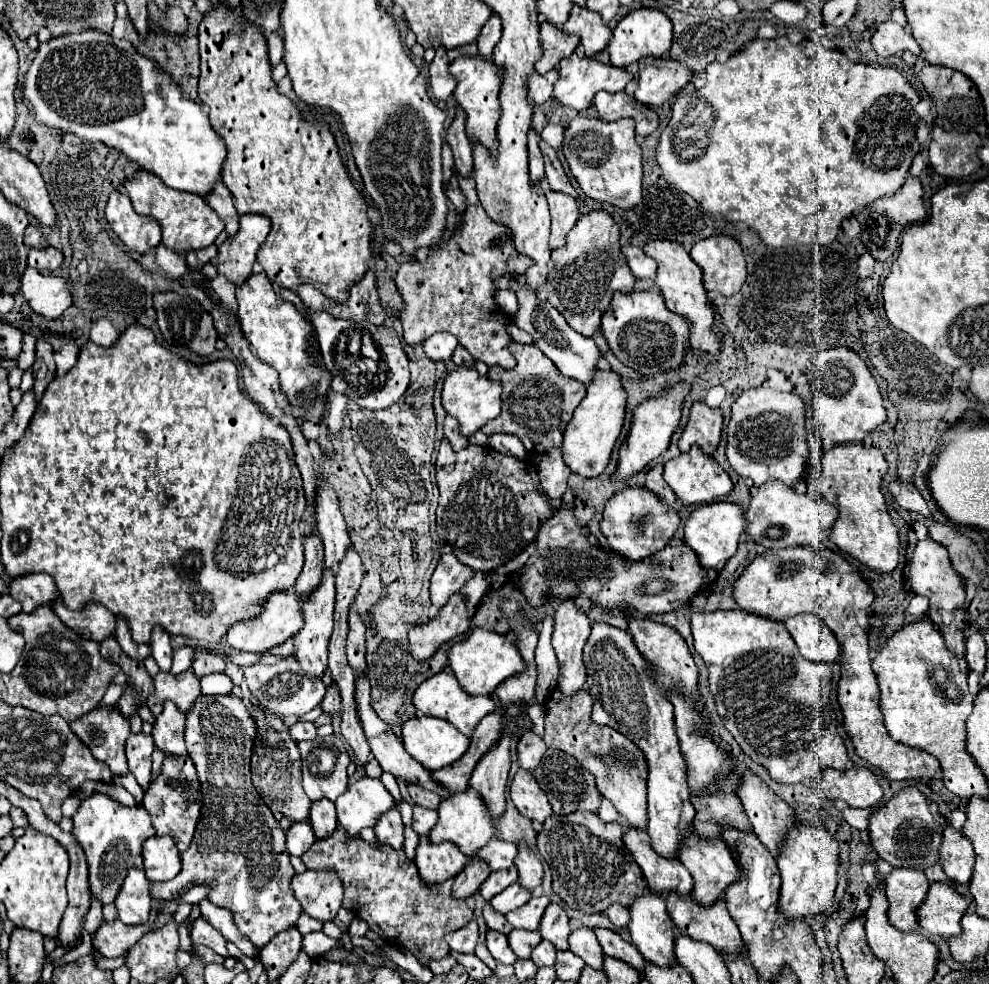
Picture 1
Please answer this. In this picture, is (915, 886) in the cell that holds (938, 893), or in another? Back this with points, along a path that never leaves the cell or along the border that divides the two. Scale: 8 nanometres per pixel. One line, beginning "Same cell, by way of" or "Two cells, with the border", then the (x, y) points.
Two cells, with the border (918, 928), (916, 911), (917, 908), (925, 901), (925, 898), (927, 897), (927, 892), (930, 888), (930, 883)

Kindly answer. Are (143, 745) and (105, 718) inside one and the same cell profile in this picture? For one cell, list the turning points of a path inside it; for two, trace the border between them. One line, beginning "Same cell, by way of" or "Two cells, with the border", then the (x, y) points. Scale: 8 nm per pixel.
Two cells, with the border (129, 773), (128, 762), (126, 757), (126, 741), (128, 740), (128, 737), (131, 733)

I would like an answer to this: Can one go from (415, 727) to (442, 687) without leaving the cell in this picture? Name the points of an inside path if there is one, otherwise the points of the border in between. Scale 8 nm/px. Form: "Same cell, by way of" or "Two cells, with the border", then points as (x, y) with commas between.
Two cells, with the border (416, 715), (442, 718), (453, 724), (465, 736), (470, 737)

